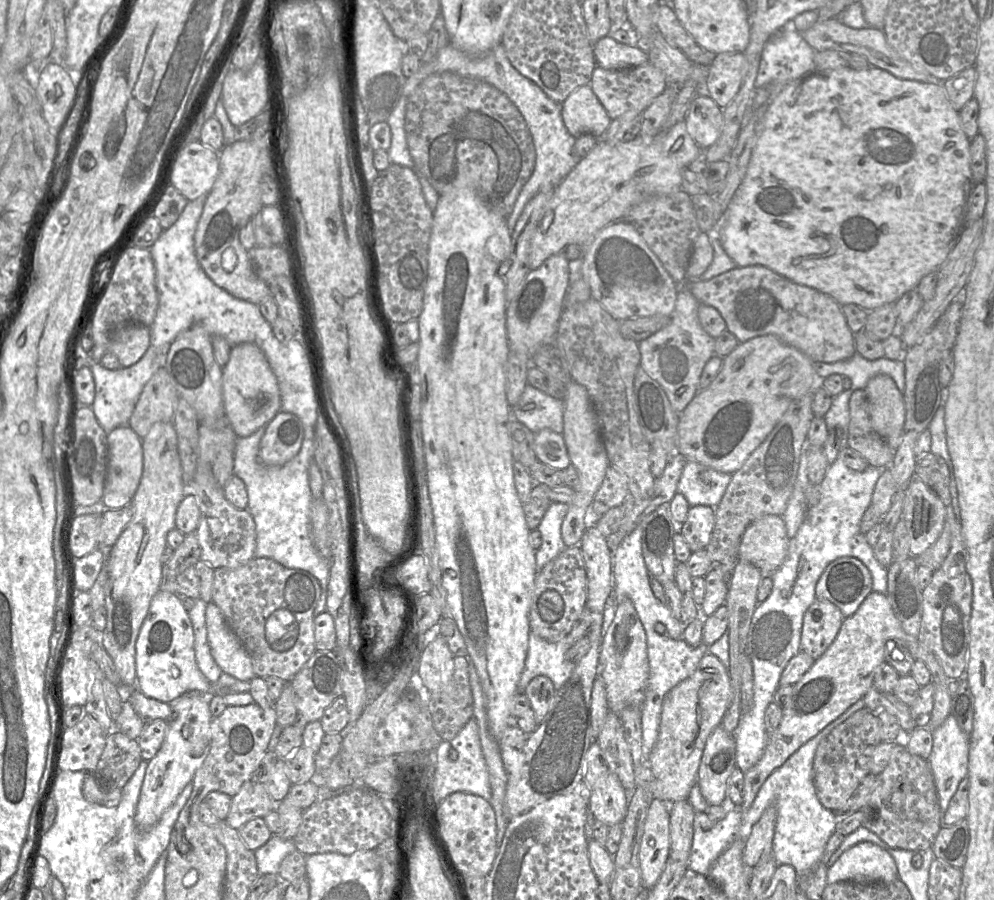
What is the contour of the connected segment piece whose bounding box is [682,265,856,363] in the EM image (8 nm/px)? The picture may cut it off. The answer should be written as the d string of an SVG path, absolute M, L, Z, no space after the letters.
M762 265L736 267L732 270L724 272L724 273L722 273L718 276L715 276L709 280L706 280L706 281L692 281L690 279L687 279L684 282L684 284L682 284L682 285L686 285L686 284L687 284L688 290L694 295L694 297L697 299L697 301L700 304L711 306L720 313L720 315L726 322L727 330L736 336L739 343L745 343L746 341L748 341L752 338L758 337L758 336L773 334L773 335L776 335L784 343L798 349L807 358L809 358L813 363L821 363L821 362L834 363L837 361L846 360L856 353L855 334L848 327L846 318L845 318L842 308L838 302L836 302L831 296L823 293L815 288L797 284L797 283L785 278L784 276L779 275L778 273L774 272L773 270L771 270L768 267L765 267Z

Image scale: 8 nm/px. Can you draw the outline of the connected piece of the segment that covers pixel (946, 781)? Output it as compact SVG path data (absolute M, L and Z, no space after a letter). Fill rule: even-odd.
M951 714L932 735L933 747L927 760L944 816L960 782L968 777L970 735L962 731Z

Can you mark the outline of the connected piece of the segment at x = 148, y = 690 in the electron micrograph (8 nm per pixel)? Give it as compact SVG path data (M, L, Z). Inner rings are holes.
M159 590L152 598L136 641L136 687L145 696L170 703L188 692L220 692L200 671L194 649L194 632L188 612L173 593Z

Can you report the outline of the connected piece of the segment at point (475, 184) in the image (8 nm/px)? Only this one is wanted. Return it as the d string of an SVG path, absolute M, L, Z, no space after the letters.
M452 72L435 73L427 77L414 89L408 100L405 114L405 132L408 149L418 172L428 180L438 195L464 187L474 188L479 192L489 209L505 218L512 212L521 189L534 171L536 151L525 119L504 93L482 80L463 77Z

